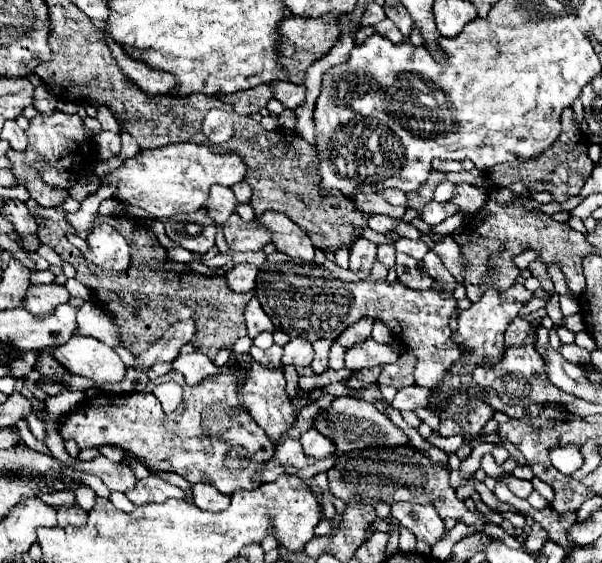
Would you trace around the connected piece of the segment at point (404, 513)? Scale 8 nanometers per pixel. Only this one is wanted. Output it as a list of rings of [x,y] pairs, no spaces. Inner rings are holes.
[[[393,503],[391,505],[391,515],[409,531],[413,531],[413,535],[417,539],[423,539],[425,543],[429,543],[431,547],[441,539],[441,535],[445,533],[443,527],[443,519],[439,517],[437,509],[431,503],[419,505],[419,503]]]

